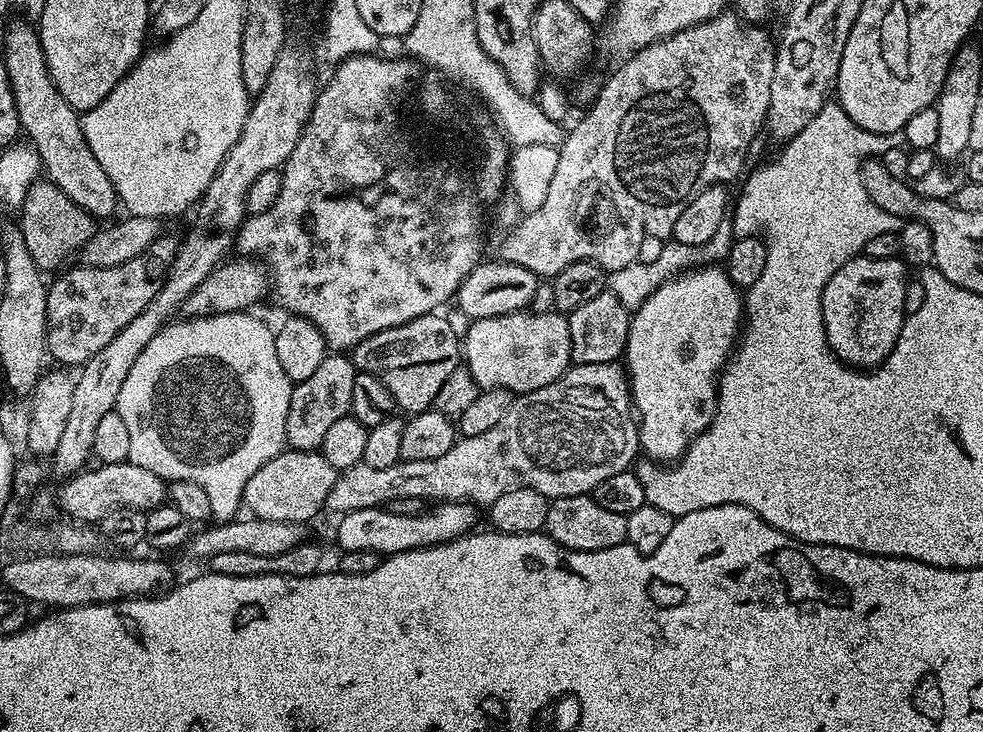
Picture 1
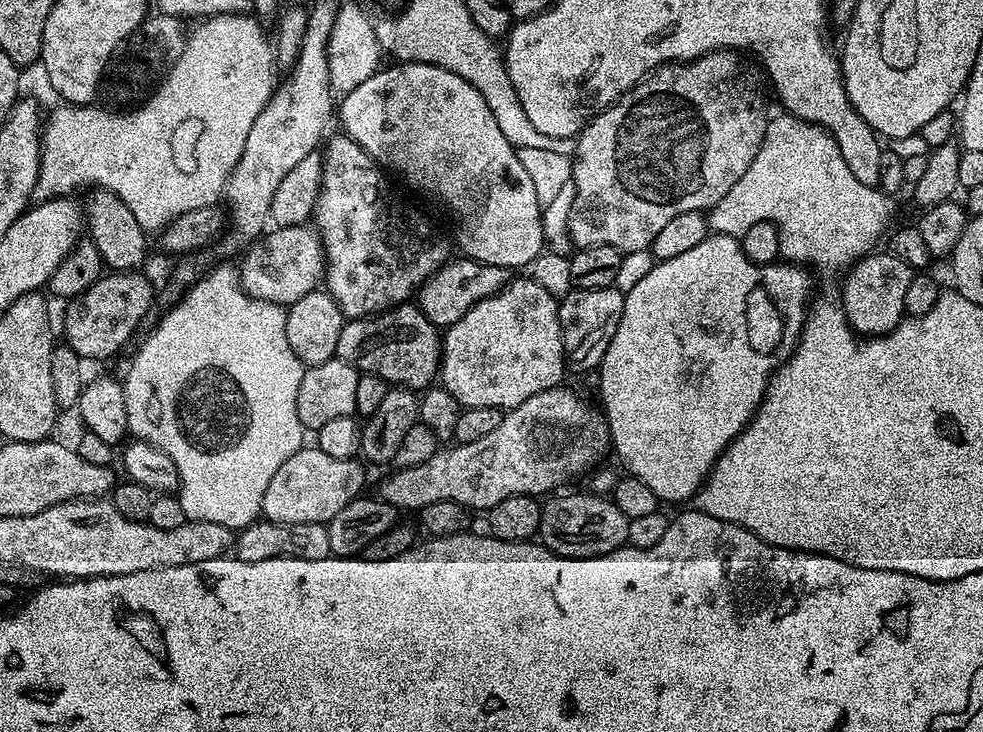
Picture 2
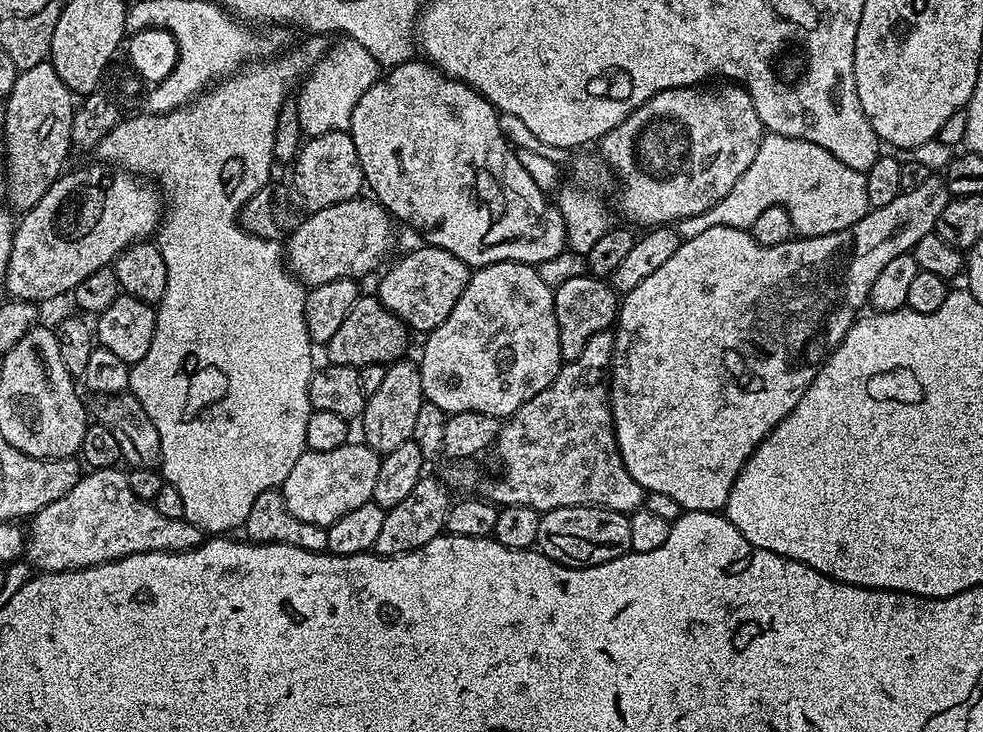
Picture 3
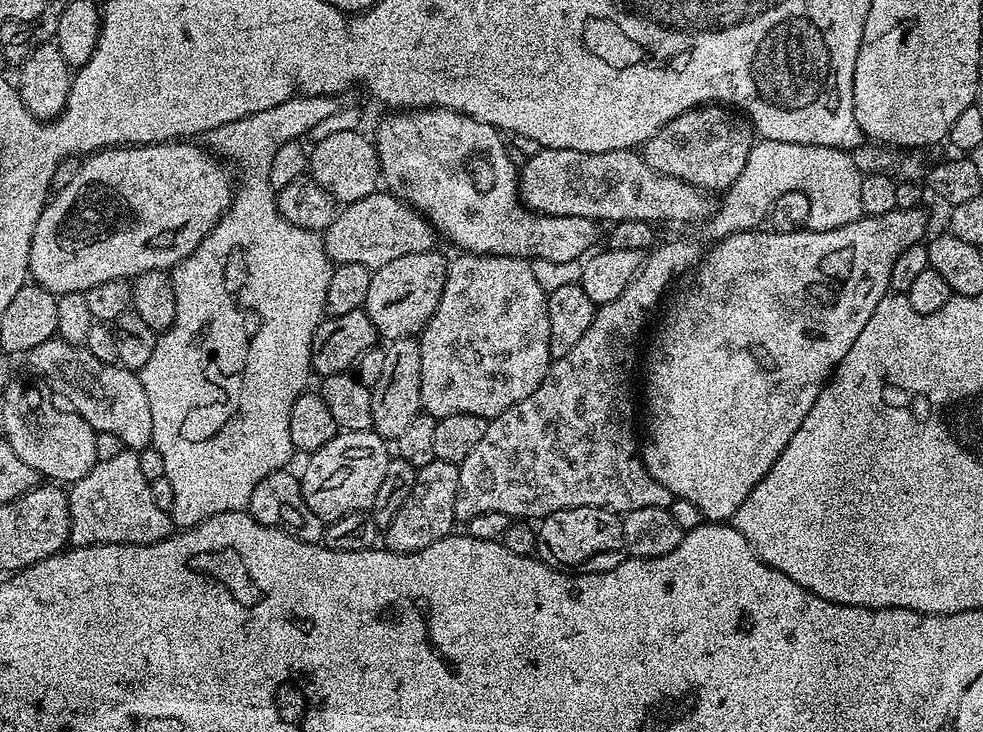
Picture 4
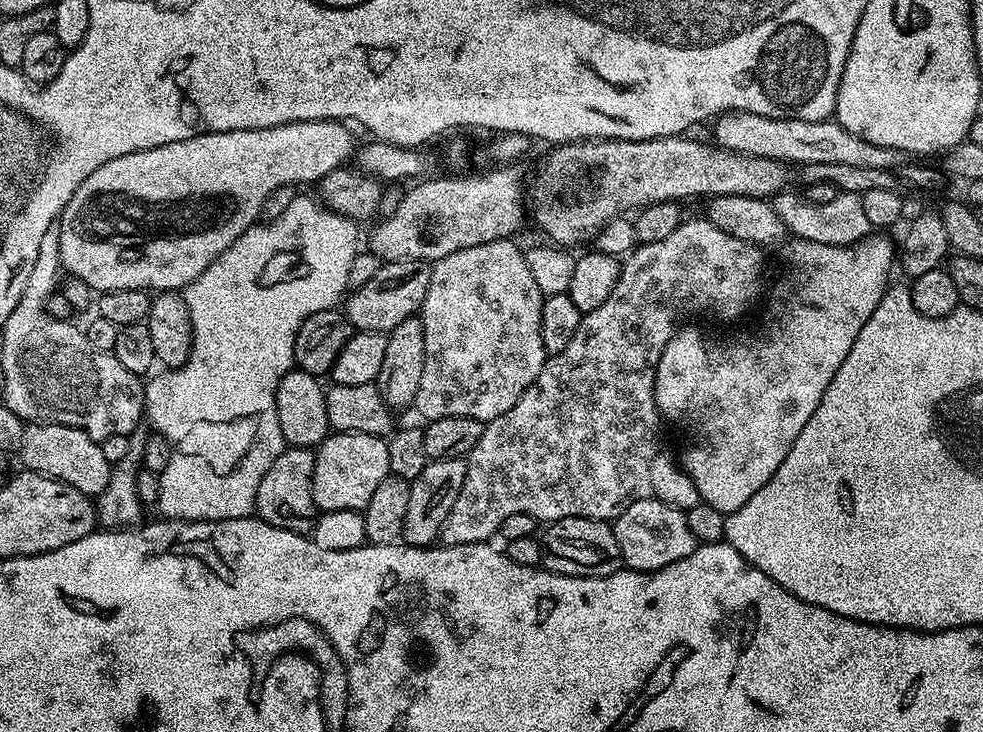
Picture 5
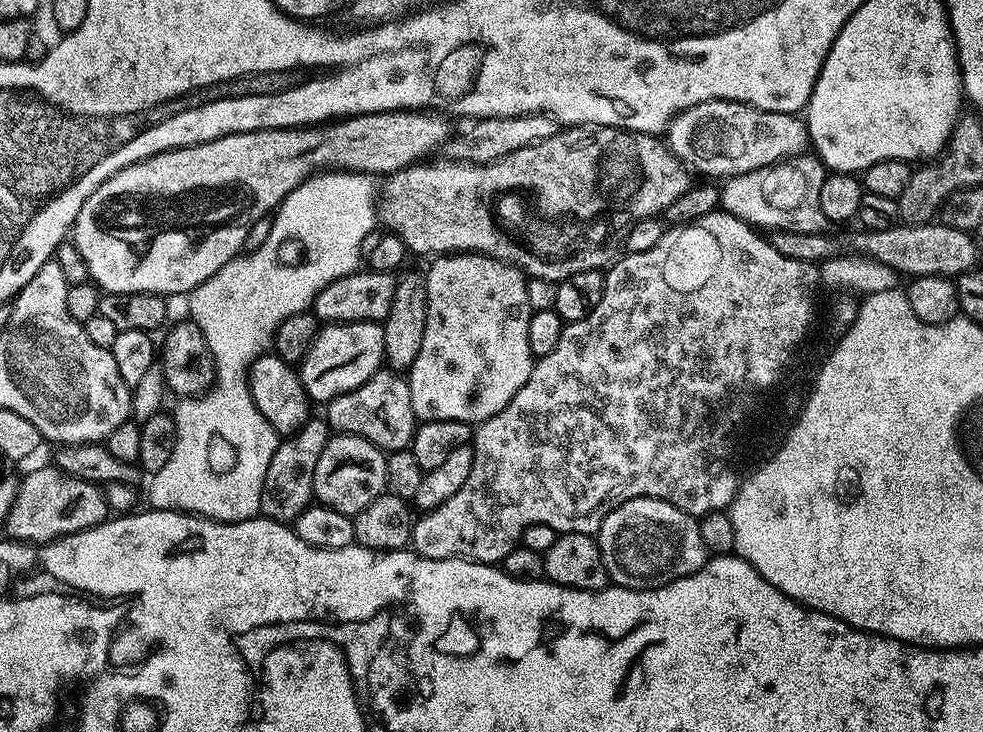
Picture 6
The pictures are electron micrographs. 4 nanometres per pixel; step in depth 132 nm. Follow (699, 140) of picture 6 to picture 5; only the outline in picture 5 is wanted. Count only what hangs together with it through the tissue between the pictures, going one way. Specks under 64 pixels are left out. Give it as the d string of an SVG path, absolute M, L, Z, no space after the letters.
M726 112L715 117L715 124L715 143L724 151L737 152L743 156L783 160L789 166L834 162L841 166L870 166L870 170L900 170L910 160L909 153L894 150L890 146L874 146L874 142L866 142L850 134L832 118L818 122L802 122L766 118L749 112Z

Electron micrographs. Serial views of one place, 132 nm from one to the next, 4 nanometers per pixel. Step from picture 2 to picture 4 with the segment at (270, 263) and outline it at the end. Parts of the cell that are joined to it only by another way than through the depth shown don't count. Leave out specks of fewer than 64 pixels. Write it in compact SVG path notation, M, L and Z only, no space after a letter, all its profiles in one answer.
M377 190L366 198L345 204L337 211L332 225L322 233L324 249L333 265L357 264L370 269L386 266L406 254L422 254L437 247L438 233L430 221L405 200L387 190Z

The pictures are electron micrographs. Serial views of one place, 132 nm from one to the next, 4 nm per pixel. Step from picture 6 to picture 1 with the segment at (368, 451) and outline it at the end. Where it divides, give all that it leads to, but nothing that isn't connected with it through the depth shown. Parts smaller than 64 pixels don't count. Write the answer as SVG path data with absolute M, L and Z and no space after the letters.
M285 450L279 452L266 466L258 466L254 474L250 474L250 482L246 482L244 487L244 498L242 501L245 509L249 508L251 515L257 520L269 520L270 522L294 522L304 524L312 520L319 514L328 503L328 495L334 486L338 470L326 462L326 458L321 456L319 451L297 452L295 450Z

